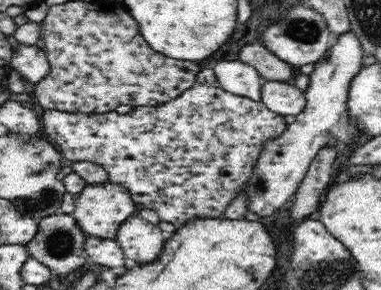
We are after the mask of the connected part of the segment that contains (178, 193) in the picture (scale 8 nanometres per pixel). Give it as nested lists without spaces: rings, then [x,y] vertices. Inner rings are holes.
[[[202,69],[196,77],[194,86],[185,90],[178,98],[158,106],[141,106],[135,107],[133,111],[127,114],[120,114],[117,111],[110,111],[102,114],[82,114],[82,113],[65,113],[58,110],[41,110],[43,123],[43,135],[53,142],[64,156],[65,162],[89,162],[98,164],[108,173],[108,180],[115,185],[122,185],[126,192],[132,197],[134,203],[139,207],[154,210],[161,220],[171,222],[176,227],[184,226],[192,219],[200,218],[218,218],[222,217],[228,205],[242,191],[242,184],[248,180],[252,166],[260,154],[262,142],[280,136],[286,130],[287,124],[282,115],[266,108],[266,105],[260,101],[256,102],[250,98],[241,97],[236,94],[226,92],[219,83],[215,72],[212,69]]]

